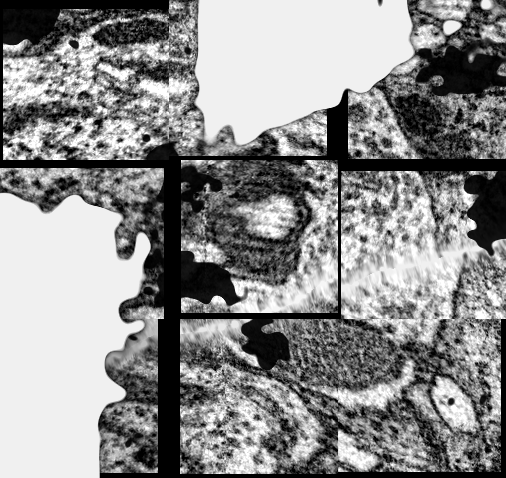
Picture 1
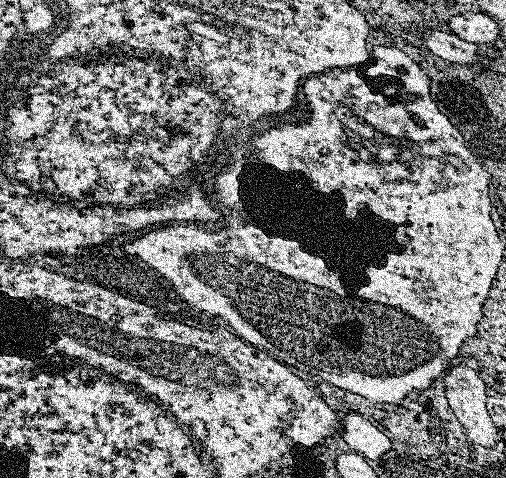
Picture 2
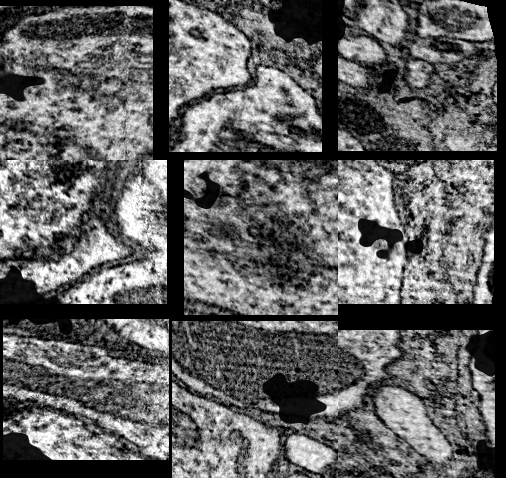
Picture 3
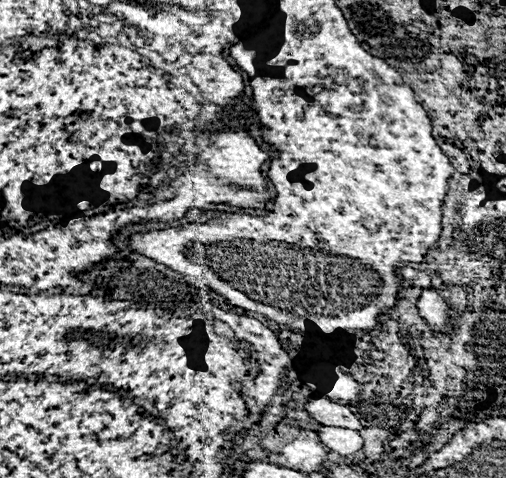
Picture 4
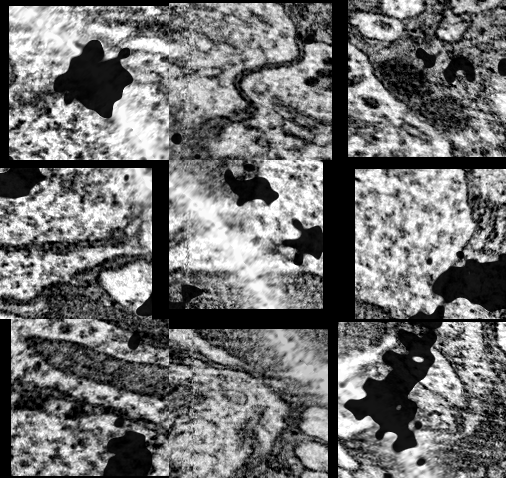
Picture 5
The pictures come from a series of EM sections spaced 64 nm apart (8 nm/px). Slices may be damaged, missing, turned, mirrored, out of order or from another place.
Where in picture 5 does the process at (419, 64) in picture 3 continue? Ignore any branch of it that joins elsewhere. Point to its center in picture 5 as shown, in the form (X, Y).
(451, 28)

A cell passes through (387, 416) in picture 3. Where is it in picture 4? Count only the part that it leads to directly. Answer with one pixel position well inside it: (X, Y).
(432, 307)

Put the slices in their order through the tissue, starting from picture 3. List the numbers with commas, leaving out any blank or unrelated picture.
3, 2, 5, 1, 4

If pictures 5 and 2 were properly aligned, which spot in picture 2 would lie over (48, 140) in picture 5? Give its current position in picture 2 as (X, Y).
(87, 94)

